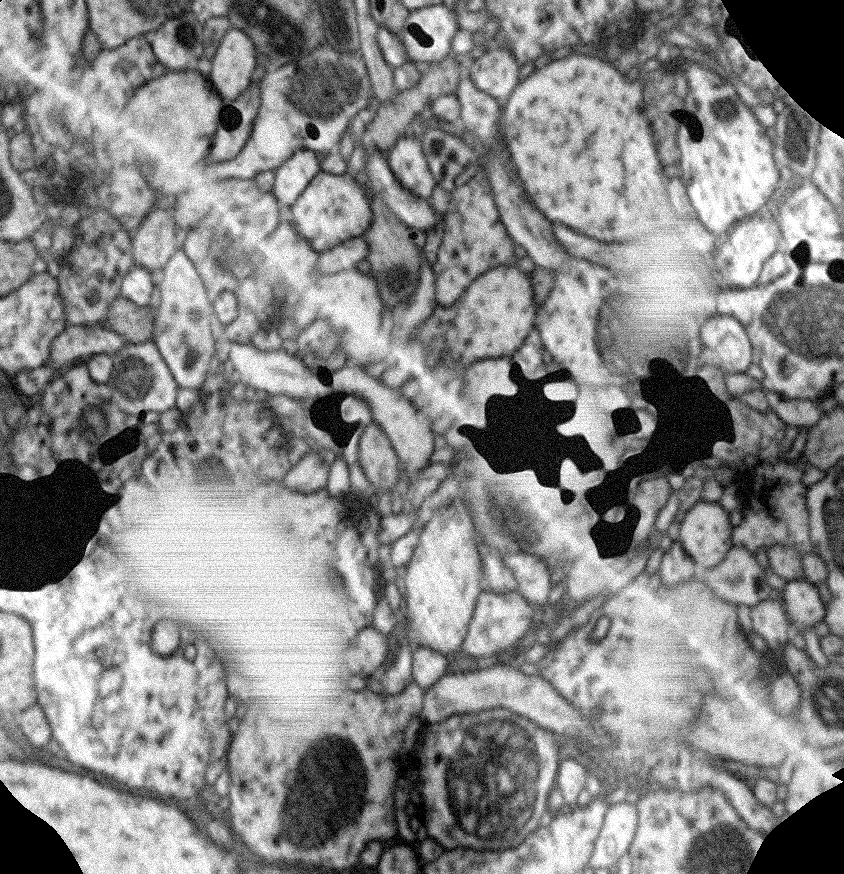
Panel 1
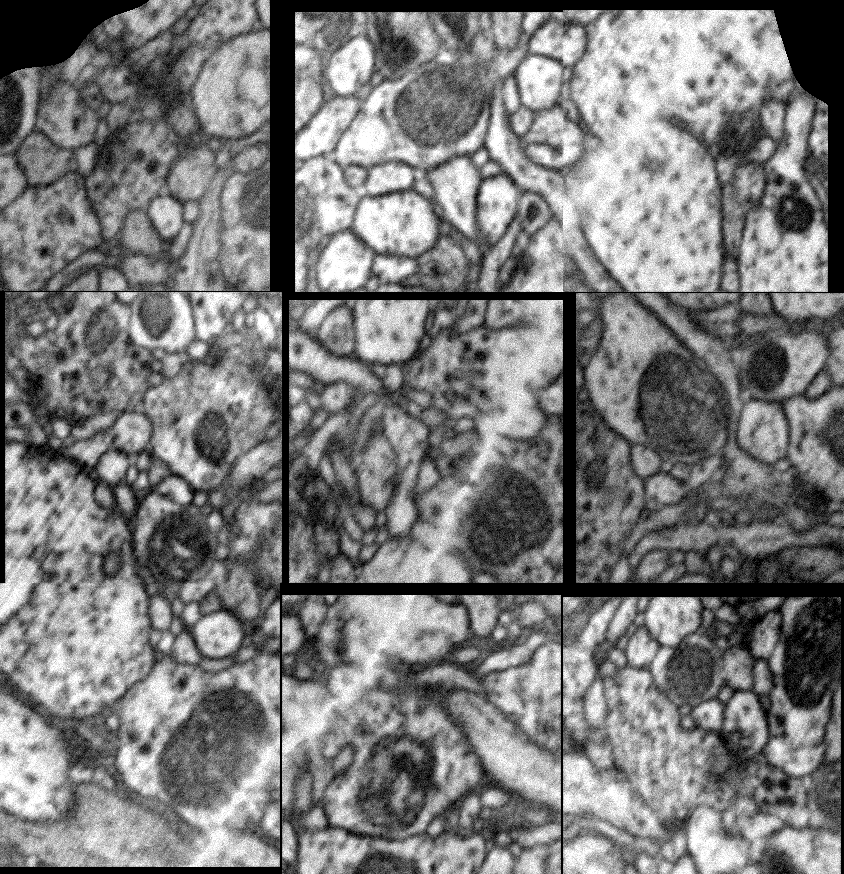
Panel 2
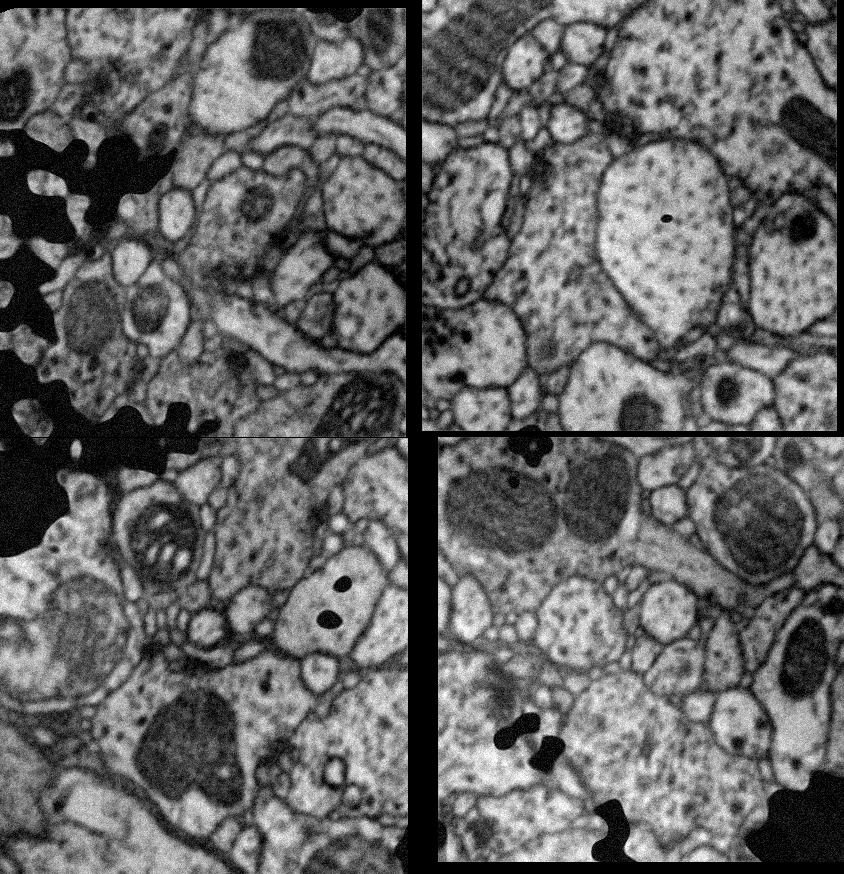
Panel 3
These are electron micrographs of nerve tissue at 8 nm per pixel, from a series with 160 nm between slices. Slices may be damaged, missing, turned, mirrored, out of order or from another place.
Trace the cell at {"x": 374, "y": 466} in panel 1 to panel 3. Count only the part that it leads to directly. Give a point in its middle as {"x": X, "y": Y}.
{"x": 522, "y": 514}

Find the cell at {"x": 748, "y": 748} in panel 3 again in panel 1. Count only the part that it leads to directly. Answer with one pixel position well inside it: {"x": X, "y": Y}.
{"x": 803, "y": 601}

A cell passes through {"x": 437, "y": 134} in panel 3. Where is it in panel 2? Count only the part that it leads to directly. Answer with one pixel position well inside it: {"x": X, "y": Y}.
{"x": 455, "y": 182}

